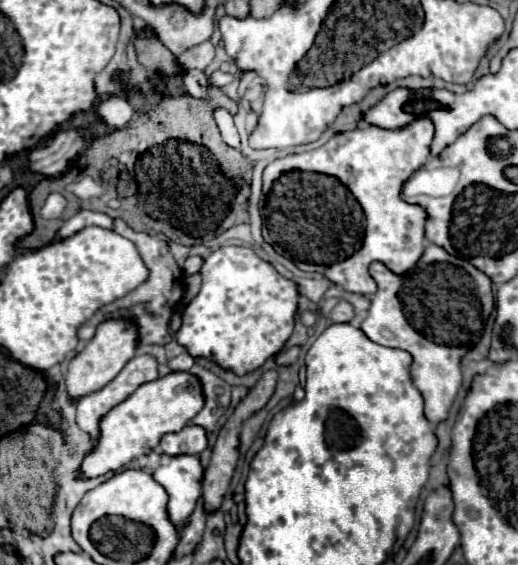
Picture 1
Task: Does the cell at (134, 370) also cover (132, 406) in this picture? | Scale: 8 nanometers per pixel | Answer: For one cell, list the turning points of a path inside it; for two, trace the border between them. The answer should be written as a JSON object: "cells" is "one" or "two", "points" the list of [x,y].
{"cells":"two","points":[[93,443],[98,439],[100,433],[99,421],[103,415],[106,415],[113,407],[125,401],[143,383],[155,381],[155,379],[160,377]]}

